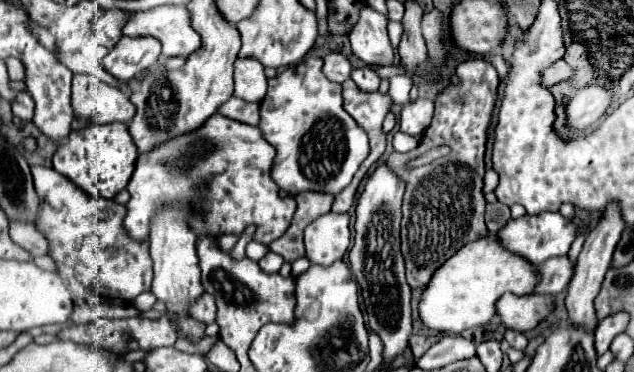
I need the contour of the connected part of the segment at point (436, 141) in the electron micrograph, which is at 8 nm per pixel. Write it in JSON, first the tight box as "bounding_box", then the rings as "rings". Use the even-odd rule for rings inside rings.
{"bounding_box":[389,58,499,288],"rings":[[[481,58],[465,60],[455,69],[459,84],[450,84],[435,98],[435,114],[431,126],[423,132],[421,144],[407,154],[393,152],[389,166],[407,182],[403,198],[401,252],[407,266],[407,282],[411,288],[425,288],[433,272],[447,262],[461,246],[487,236],[485,224],[485,148],[487,128],[493,118],[499,76],[494,66]],[[447,146],[449,154],[417,168],[409,168],[413,158],[423,156],[431,148]]]}

